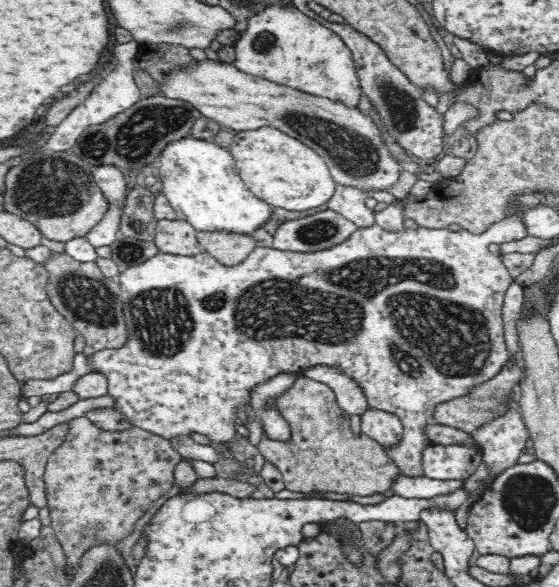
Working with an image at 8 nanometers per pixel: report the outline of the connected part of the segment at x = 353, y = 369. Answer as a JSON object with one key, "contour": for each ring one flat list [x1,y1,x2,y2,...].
{"contour":[[516,215,516,217,505,217,502,221,494,222,480,233,472,233,469,229,464,228,453,231,449,228,432,229,424,226,416,228,404,226,399,230,384,230,382,226,374,222,365,228,357,227,356,231,353,231,343,242,326,249,295,252,258,246,244,261,231,266,218,262,212,254,206,251,191,255,159,252,152,259,148,259,140,265,124,269,117,279,121,287,127,340,120,347,106,348,94,352,92,355,85,355,85,352,78,353,73,358,73,367,68,373,62,373,54,379,26,381,22,384,21,396,30,398,73,391,79,377,91,372,100,373,106,376,108,383,106,394,114,400,111,408,120,413,120,416,126,422,130,422,132,426,164,437,166,440,174,435,198,433,209,436,217,442,231,443,235,424,237,424,234,409,244,403,250,403,250,389,254,389,262,381,268,381,270,377,274,377,280,372,303,375,308,368,332,365,352,377,354,381,358,381,359,386,366,393,368,407,394,413,401,420,403,424,402,439,398,440,397,444,382,447,383,452,390,461,393,461,400,472,406,475,420,476,422,473,422,449,431,443,426,440,424,428,433,423,433,407,472,394,479,386,495,379,509,365,511,358,505,344,505,322,502,309,506,290,513,283,513,277,502,263,501,256,492,254,488,250,488,245,490,243,500,244,504,241,518,241,526,236,526,228,519,222,519,217]]}

